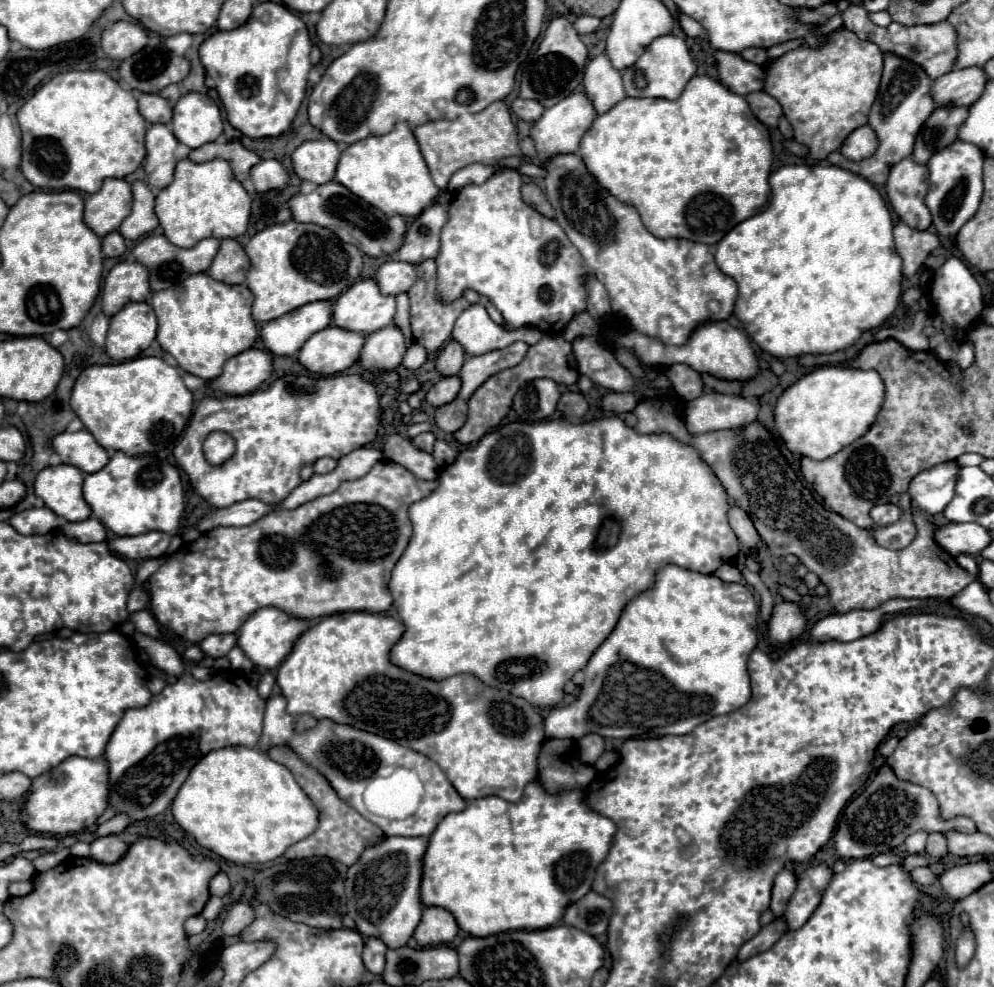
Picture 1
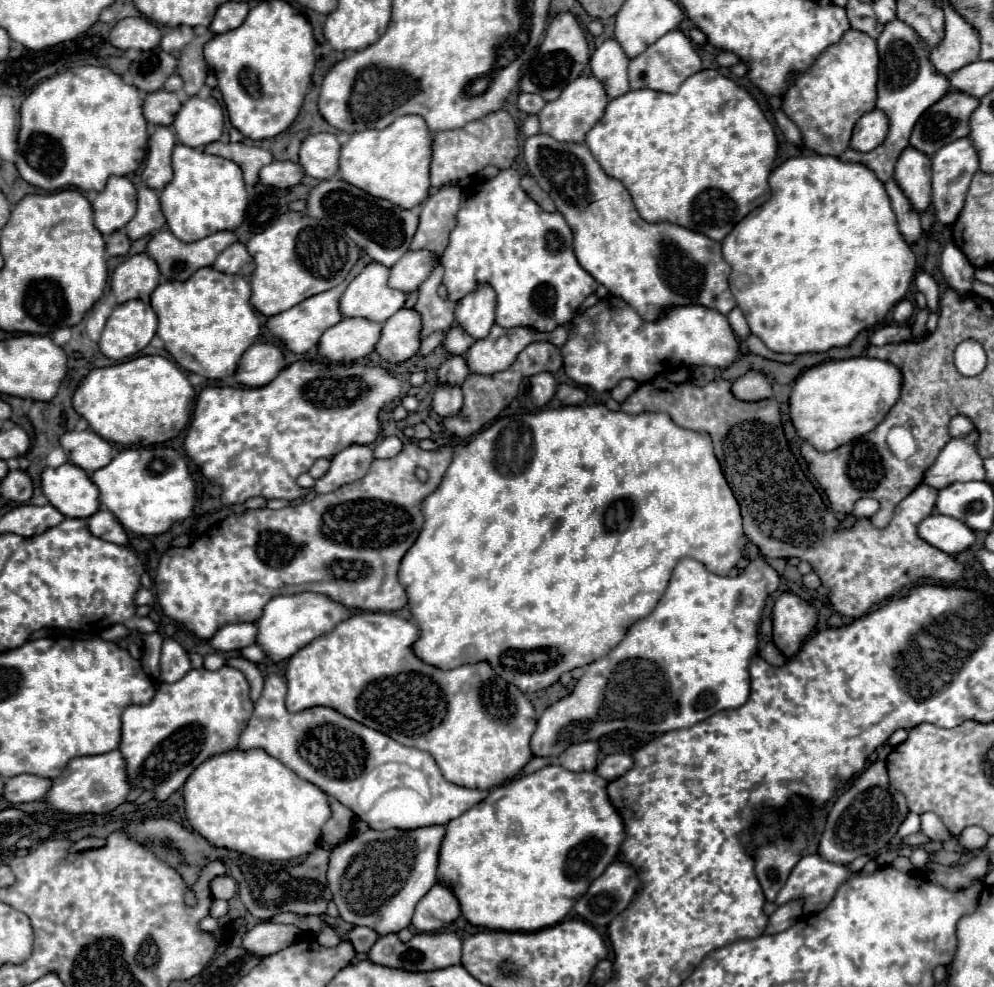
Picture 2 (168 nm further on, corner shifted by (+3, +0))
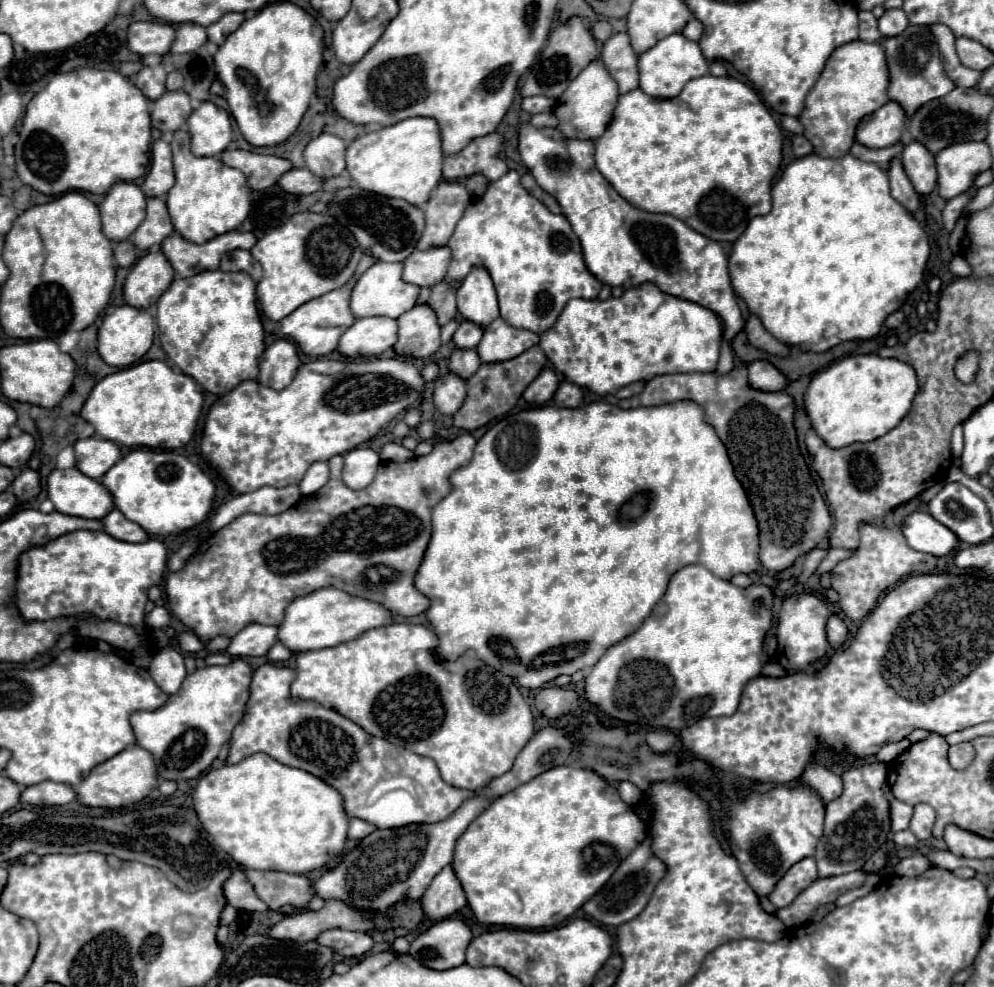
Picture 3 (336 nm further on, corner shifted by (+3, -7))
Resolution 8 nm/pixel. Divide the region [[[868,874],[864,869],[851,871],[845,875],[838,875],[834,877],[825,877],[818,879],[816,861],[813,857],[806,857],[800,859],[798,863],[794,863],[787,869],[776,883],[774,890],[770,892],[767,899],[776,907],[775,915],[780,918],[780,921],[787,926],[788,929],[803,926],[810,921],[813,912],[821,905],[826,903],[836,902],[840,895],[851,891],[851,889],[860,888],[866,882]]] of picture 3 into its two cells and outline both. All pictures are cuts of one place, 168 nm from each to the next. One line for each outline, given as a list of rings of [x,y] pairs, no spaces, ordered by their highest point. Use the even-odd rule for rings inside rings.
[[[814,856],[800,859],[798,863],[794,863],[790,869],[787,869],[786,874],[779,879],[767,899],[774,904],[776,910],[788,907],[804,889],[810,887],[817,879]]]
[[[858,869],[845,875],[817,879],[788,907],[775,911],[775,915],[788,929],[803,926],[810,921],[813,912],[821,905],[836,902],[840,895],[860,888],[866,882],[868,874],[864,869]]]

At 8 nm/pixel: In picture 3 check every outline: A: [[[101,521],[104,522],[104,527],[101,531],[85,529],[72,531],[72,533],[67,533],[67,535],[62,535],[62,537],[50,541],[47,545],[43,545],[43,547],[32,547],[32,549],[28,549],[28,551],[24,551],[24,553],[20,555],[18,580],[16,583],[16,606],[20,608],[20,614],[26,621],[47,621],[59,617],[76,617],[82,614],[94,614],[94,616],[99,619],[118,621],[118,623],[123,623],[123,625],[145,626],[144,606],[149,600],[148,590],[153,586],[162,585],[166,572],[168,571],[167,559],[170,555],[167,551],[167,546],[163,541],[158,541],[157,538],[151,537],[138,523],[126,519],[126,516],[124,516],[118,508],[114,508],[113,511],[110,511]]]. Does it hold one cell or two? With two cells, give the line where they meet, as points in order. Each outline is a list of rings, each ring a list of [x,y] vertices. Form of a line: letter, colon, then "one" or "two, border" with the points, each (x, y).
A: two, border (103, 531), (115, 538), (129, 542), (141, 542), (152, 537)

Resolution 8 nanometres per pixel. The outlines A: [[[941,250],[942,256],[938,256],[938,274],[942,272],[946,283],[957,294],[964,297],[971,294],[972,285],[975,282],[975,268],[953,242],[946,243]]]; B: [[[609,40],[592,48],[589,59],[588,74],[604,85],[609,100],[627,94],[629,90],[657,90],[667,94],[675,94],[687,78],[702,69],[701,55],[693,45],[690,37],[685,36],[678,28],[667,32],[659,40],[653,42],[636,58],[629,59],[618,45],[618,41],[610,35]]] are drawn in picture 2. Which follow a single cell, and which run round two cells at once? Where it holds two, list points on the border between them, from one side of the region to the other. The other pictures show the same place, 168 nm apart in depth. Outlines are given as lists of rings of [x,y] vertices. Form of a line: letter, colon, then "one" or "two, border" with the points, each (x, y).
A: one
B: two, border (629, 59), (626, 73), (630, 89)

